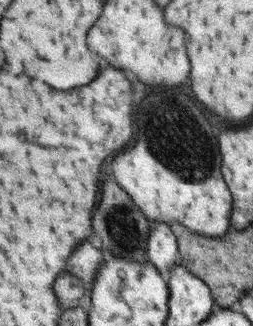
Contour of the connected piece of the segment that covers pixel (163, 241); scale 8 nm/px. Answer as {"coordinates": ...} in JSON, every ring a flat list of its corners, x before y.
{"coordinates":[[156,221,155,226,149,226,146,254,159,272,168,277,180,259,177,238,171,231,171,225]]}

